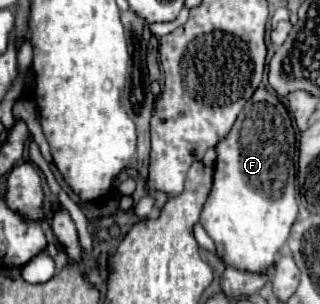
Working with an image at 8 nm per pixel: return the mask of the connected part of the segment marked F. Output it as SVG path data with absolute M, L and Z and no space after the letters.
M259 87L247 101L245 109L239 113L229 135L217 143L217 163L213 189L205 201L201 225L209 237L219 247L219 257L227 267L237 267L245 271L265 271L277 259L283 249L291 225L297 219L297 189L295 189L295 129L289 111L267 87Z

